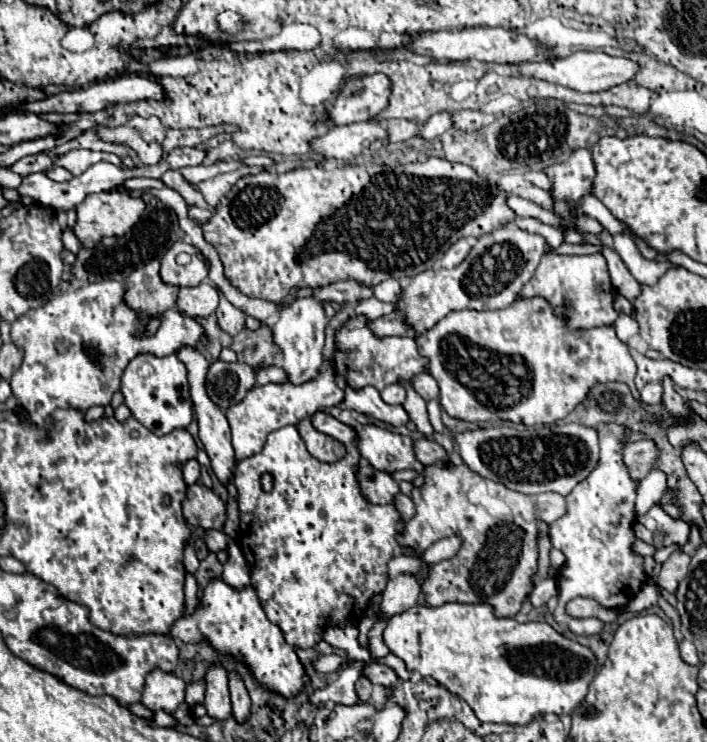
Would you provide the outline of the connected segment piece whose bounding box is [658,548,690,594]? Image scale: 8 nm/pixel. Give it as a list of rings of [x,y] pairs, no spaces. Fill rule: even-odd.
[[[680,548],[662,564],[662,572],[658,576],[658,586],[662,586],[666,592],[674,594],[680,580],[686,576],[690,564],[690,556],[684,554]]]

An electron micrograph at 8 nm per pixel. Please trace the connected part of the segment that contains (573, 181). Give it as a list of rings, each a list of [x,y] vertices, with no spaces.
[[[584,148],[576,150],[564,164],[546,168],[546,174],[554,182],[554,212],[566,220],[574,218],[570,212],[570,202],[578,202],[582,196],[590,194],[590,180],[594,180],[594,162],[590,160],[590,152]]]

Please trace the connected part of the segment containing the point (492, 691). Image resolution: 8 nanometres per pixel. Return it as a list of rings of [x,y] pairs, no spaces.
[[[444,604],[438,608],[414,606],[388,620],[382,638],[390,652],[406,662],[408,670],[418,670],[424,678],[434,678],[452,694],[464,698],[482,722],[522,726],[546,712],[556,716],[572,714],[582,706],[588,686],[596,676],[596,656],[590,648],[564,638],[546,622],[520,624],[514,618],[496,618],[490,604]]]

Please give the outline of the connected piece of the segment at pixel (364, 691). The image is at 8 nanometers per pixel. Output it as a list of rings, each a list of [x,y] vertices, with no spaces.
[[[360,678],[354,688],[356,688],[356,694],[358,694],[358,698],[360,698],[360,704],[368,704],[368,698],[370,698],[370,692],[372,692],[370,680]]]

